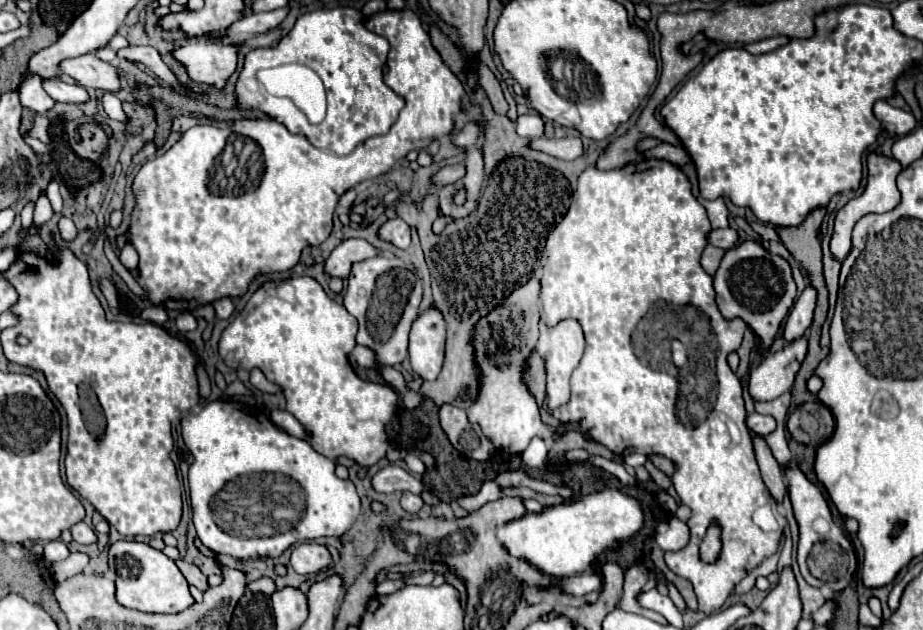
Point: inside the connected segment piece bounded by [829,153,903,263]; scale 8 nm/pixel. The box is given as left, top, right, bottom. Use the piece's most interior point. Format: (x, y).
(881, 195)

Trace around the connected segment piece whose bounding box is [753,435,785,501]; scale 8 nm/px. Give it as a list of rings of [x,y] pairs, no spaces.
[[[753,435],[753,447],[755,447],[757,463],[759,463],[761,477],[767,485],[767,489],[771,491],[775,501],[781,501],[785,495],[785,483],[783,483],[783,473],[781,473],[779,463],[775,461],[771,449],[767,447],[767,441],[761,435]]]

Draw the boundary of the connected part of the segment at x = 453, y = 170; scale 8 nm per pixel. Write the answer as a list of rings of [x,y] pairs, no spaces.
[[[457,165],[457,167],[443,167],[443,169],[435,175],[435,181],[437,181],[439,187],[443,187],[443,185],[447,185],[447,183],[451,183],[451,181],[457,181],[459,177],[463,177],[463,173],[465,173],[463,165]]]

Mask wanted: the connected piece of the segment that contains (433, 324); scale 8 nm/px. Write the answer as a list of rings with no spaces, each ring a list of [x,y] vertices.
[[[437,307],[425,309],[413,323],[409,335],[411,367],[425,381],[433,381],[441,373],[445,359],[447,323]]]

